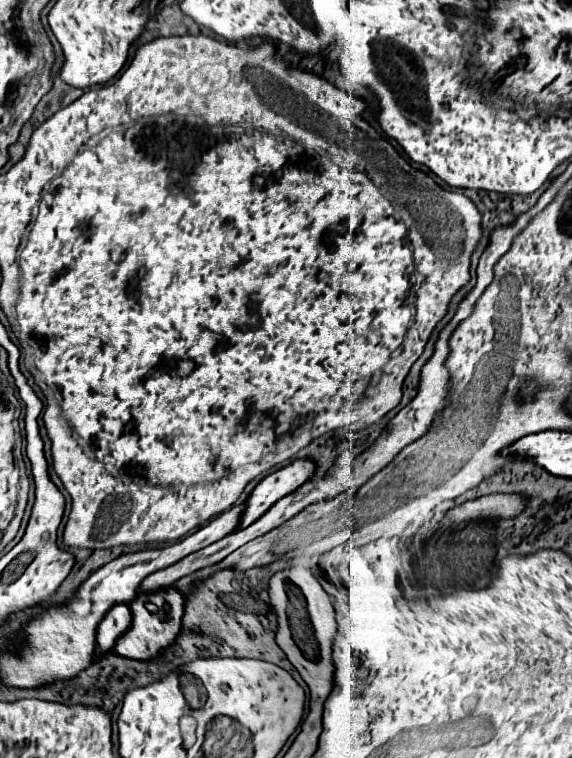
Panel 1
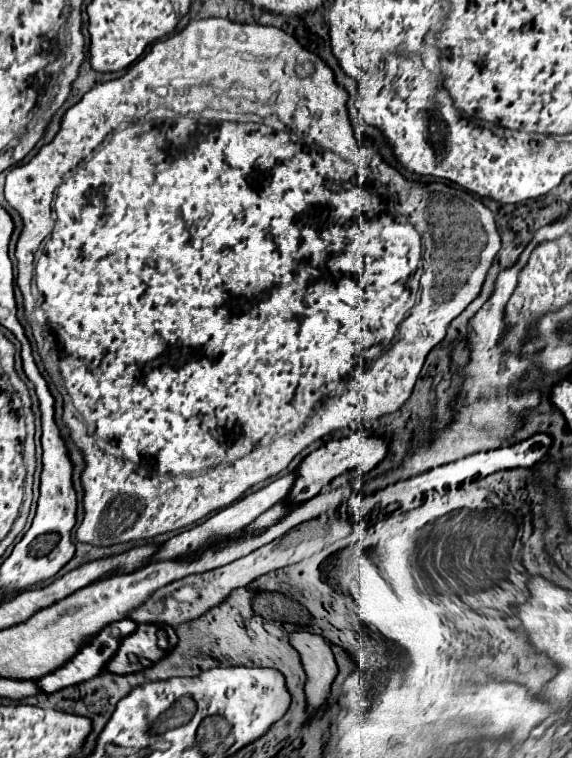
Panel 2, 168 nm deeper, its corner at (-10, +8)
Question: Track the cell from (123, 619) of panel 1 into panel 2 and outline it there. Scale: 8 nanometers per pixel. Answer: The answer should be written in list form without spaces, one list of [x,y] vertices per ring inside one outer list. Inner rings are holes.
[[[124,618],[124,620],[120,620],[120,622],[114,622],[114,624],[106,626],[106,628],[102,628],[102,630],[96,634],[96,638],[94,638],[88,646],[80,648],[64,666],[60,666],[58,670],[54,670],[54,672],[50,672],[50,674],[38,678],[38,682],[36,682],[38,688],[40,688],[44,694],[52,694],[52,692],[58,692],[58,690],[62,690],[62,688],[68,688],[68,686],[74,686],[74,684],[82,684],[82,682],[94,678],[94,676],[98,676],[98,674],[102,672],[102,668],[106,666],[106,662],[110,662],[110,658],[112,658],[114,652],[118,650],[122,638],[130,636],[134,630],[136,630],[136,622],[132,622],[132,620],[128,620],[128,618]]]

